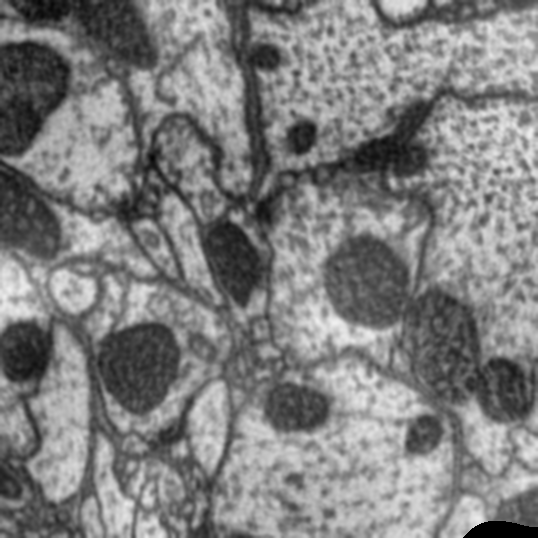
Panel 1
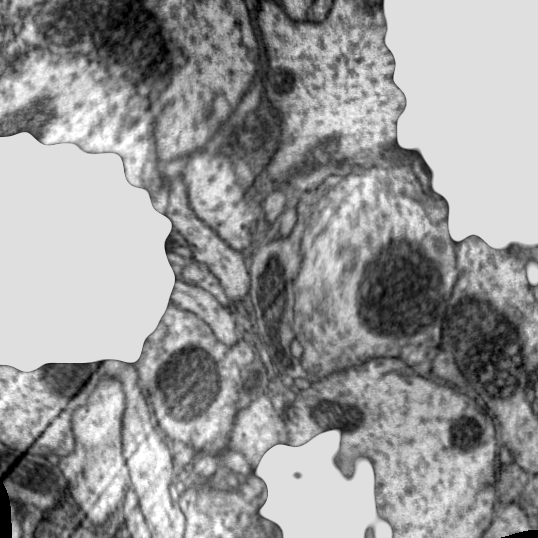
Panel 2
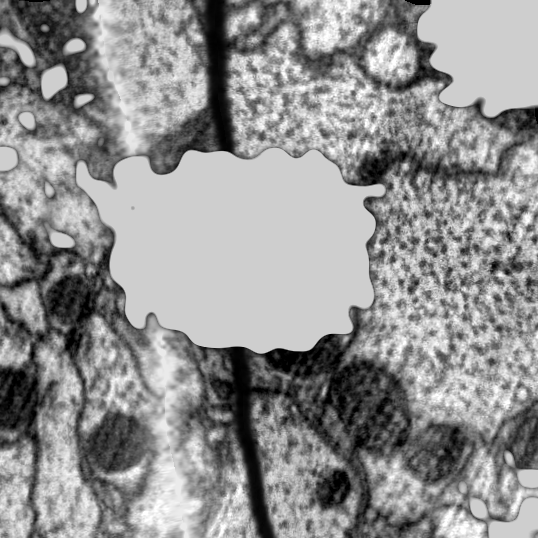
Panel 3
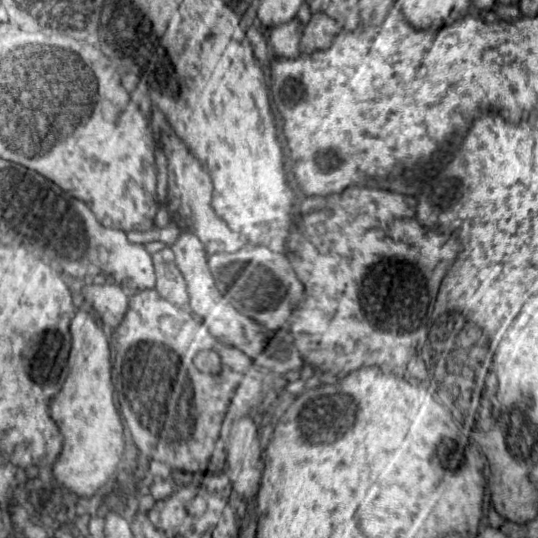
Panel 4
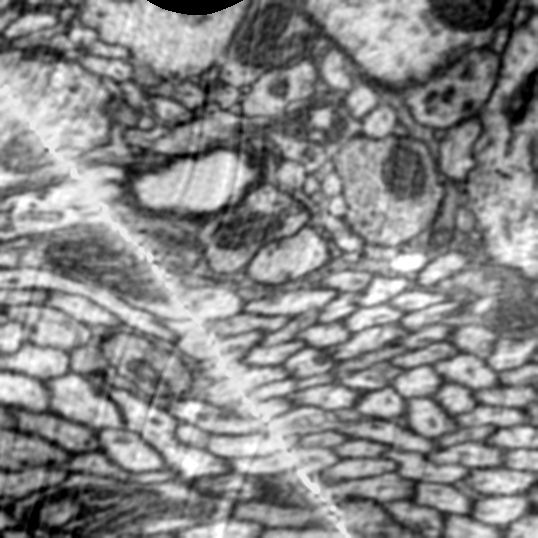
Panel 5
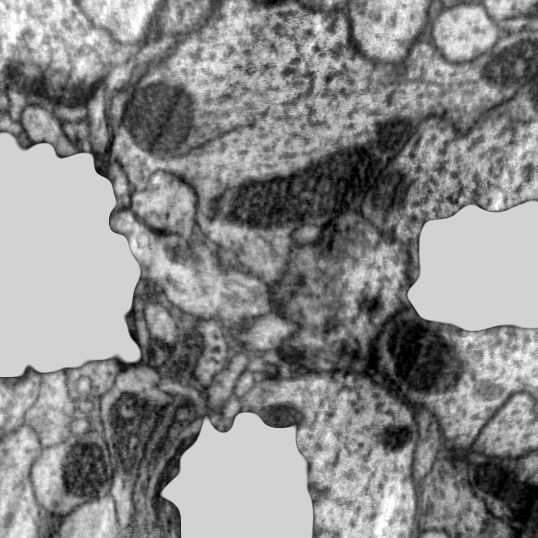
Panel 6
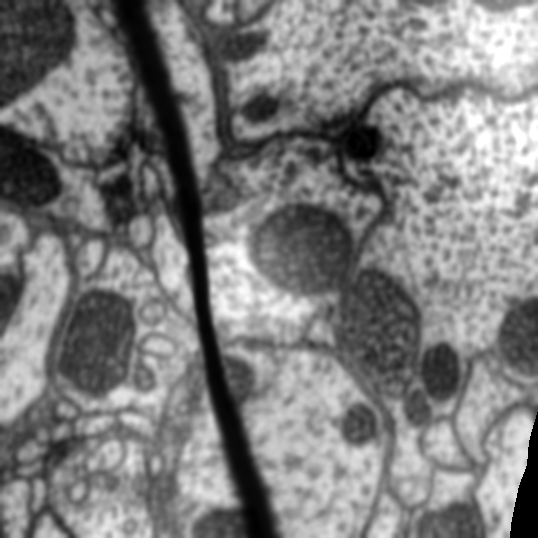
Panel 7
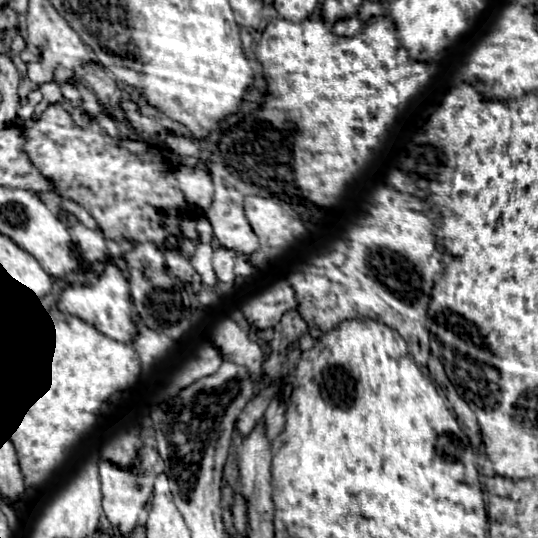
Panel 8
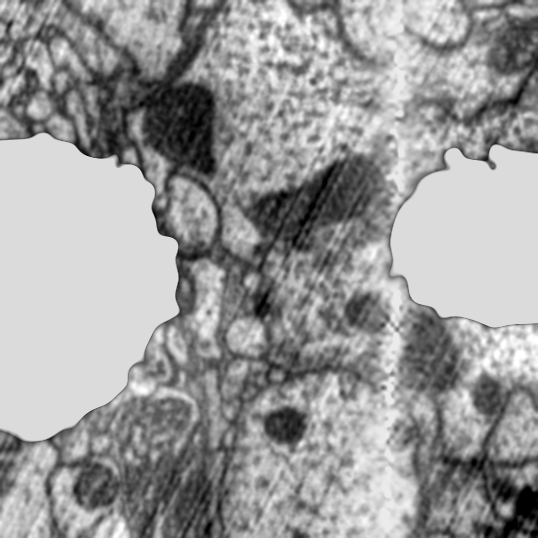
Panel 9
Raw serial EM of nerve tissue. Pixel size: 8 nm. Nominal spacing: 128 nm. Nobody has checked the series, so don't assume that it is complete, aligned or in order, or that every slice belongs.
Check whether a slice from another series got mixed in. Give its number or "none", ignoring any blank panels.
5

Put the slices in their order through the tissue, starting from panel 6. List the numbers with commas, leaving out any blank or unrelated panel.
6, 9, 8, 3, 2, 1, 4, 7

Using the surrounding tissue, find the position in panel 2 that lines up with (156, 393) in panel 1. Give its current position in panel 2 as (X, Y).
(204, 408)

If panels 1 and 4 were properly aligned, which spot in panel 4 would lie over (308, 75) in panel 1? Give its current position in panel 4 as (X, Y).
(324, 104)

